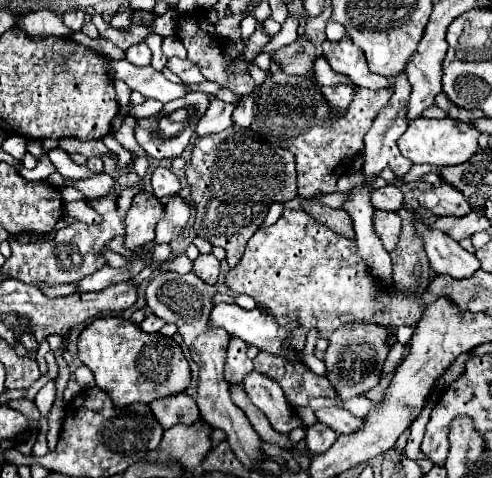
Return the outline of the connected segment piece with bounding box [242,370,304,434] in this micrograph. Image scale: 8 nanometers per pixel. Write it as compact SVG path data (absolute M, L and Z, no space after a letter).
M252 370L250 374L246 374L242 388L250 396L250 400L266 414L276 432L288 434L292 428L304 426L298 414L286 402L282 388L268 376Z

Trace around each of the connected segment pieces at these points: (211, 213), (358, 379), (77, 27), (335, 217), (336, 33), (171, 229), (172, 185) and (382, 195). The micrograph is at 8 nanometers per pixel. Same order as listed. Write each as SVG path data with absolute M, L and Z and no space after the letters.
M230 126L224 132L202 136L192 148L190 164L186 166L186 180L196 208L194 230L212 246L222 246L228 256L226 262L236 266L252 234L264 220L272 202L288 202L298 196L294 154L290 150L264 142L252 130Z
M346 322L330 336L330 346L326 350L326 368L328 380L334 384L340 400L348 400L356 394L366 394L380 380L380 368L388 356L386 346L388 332L368 322Z
M68 12L68 14L62 16L62 20L70 30L80 32L82 26L84 26L84 12Z
M308 202L304 206L304 210L316 218L318 222L322 222L324 226L328 226L330 230L334 230L336 234L344 236L344 238L354 238L354 228L352 228L352 220L344 210L334 210L328 206L322 206L318 202Z
M332 19L327 22L325 33L327 39L333 42L340 41L346 35L344 26L334 22Z
M174 196L166 204L166 216L164 220L156 226L156 238L154 244L164 244L172 242L184 228L190 216L190 204L184 202L180 196Z
M156 168L152 172L152 188L154 188L154 194L156 198L164 198L164 196L172 196L180 190L180 182L176 178L176 174L168 168Z
M388 184L388 186L372 192L372 204L374 204L378 210L398 212L398 210L404 206L404 194L402 194L402 190L400 190L398 186Z

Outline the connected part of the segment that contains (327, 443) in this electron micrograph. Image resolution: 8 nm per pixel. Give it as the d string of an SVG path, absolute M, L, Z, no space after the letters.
M316 422L316 424L306 428L306 438L304 440L308 444L310 454L322 454L336 442L336 438L338 438L338 434L332 428Z

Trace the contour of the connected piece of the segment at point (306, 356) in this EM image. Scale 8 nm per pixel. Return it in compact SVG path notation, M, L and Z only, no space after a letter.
M315 328L311 329L308 333L306 346L302 351L302 361L308 369L312 370L312 372L318 376L326 377L327 370L325 368L325 363L314 355L315 343L318 338L318 330Z

